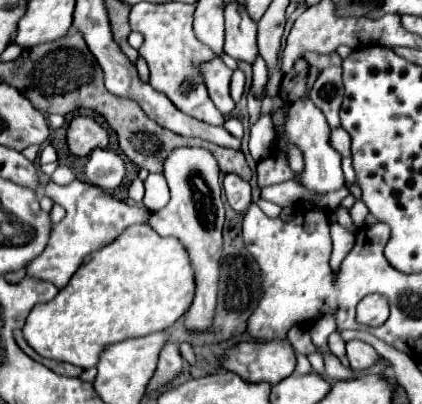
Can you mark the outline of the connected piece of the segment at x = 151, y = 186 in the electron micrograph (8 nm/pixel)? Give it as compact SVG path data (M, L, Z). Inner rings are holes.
M149 174L145 180L145 198L143 204L151 212L161 210L169 202L169 188L163 174Z

